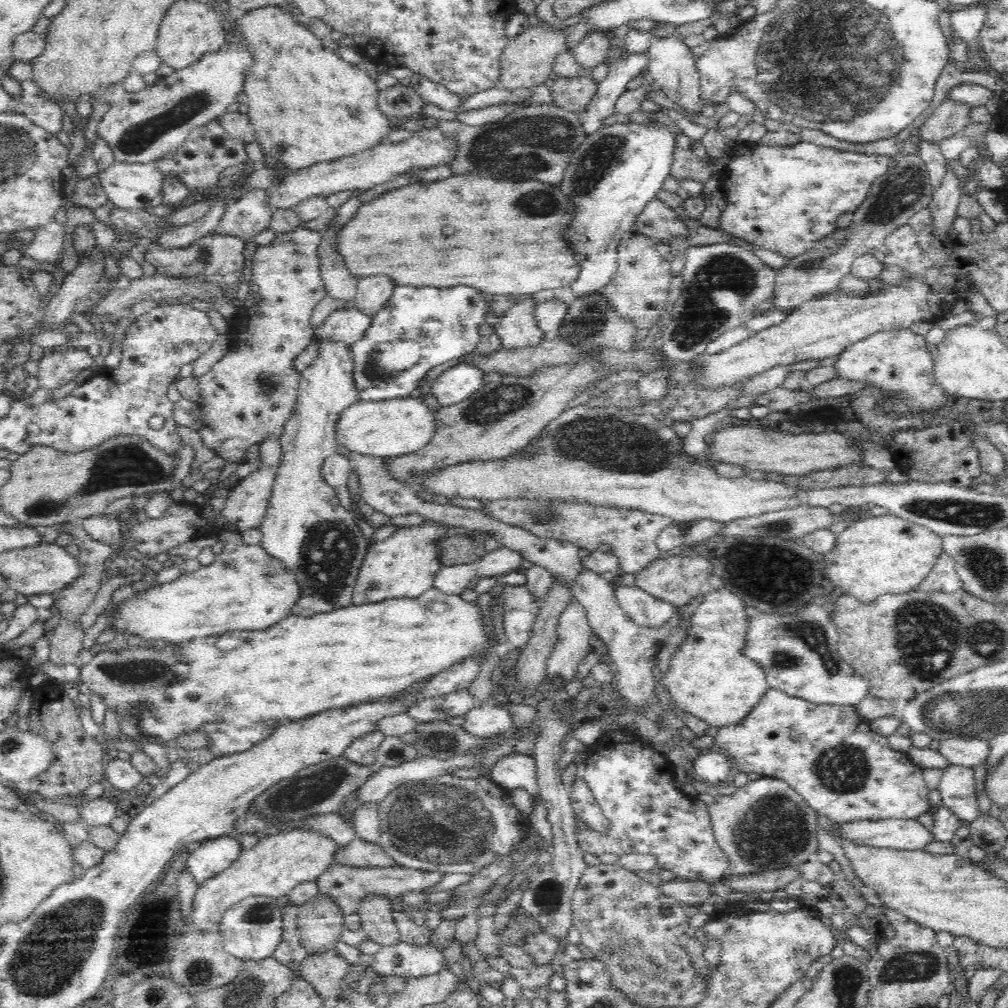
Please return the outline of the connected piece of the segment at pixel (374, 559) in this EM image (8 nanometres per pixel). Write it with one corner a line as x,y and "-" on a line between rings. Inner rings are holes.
424,518
417,526
403,526
392,536
369,545
357,576
352,604
374,604
395,598
416,598
433,586
434,576
444,566
443,544
451,538
452,524

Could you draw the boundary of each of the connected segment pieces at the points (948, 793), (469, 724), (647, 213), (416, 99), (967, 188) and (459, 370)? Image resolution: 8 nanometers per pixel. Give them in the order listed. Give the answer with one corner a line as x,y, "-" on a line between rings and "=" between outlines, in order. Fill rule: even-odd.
952,765
943,772
937,788
946,808
960,821
960,826
972,822
978,816
976,780
970,768
=
488,704
473,708
463,717
462,729
476,740
504,732
513,723
506,709
=
658,198
650,200
638,214
636,232
653,241
669,242
674,237
686,238
686,227
680,216
=
399,82
381,90
378,97
378,106
384,115
402,120
419,117
423,102
412,87
=
982,140
977,153
978,158
974,159
966,167
968,174
962,178
962,183
957,178
958,190
961,197
968,196
968,198
974,198
976,201
978,201
980,188
997,191
1006,186
1003,171
993,160
991,146
988,145
988,141
=
460,363
432,380
430,392
441,407
452,406
470,398
482,386
482,376
482,371

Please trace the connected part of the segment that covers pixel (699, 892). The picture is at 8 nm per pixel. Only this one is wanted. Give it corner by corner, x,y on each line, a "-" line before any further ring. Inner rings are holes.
678,876
671,881
663,882
660,887
667,896
672,896
684,906
699,906
712,895
712,886
708,883
688,881

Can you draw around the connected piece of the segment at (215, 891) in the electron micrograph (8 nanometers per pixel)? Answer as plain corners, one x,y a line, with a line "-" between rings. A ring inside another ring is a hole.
298,828
276,835
266,835
251,849
244,849
240,856
215,879
196,891
194,920
200,930
218,923
222,914
248,896
270,896
278,899
287,895
295,886
318,880
320,875
338,864
340,848
334,836
319,829

